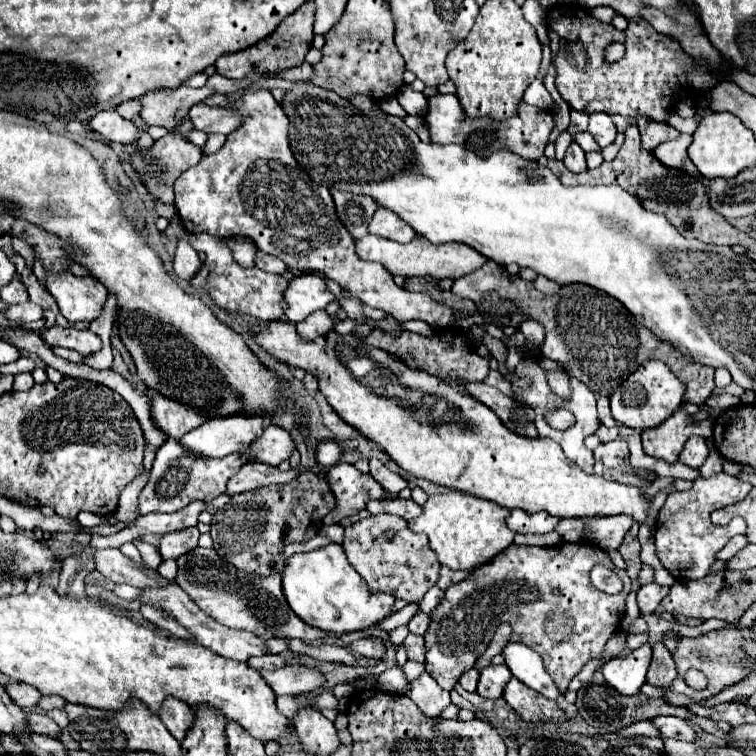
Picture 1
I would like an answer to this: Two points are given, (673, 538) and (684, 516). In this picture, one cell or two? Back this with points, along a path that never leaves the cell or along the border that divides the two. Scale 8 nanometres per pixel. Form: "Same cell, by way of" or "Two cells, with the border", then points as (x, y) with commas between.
Same cell, by way of (682, 529)

